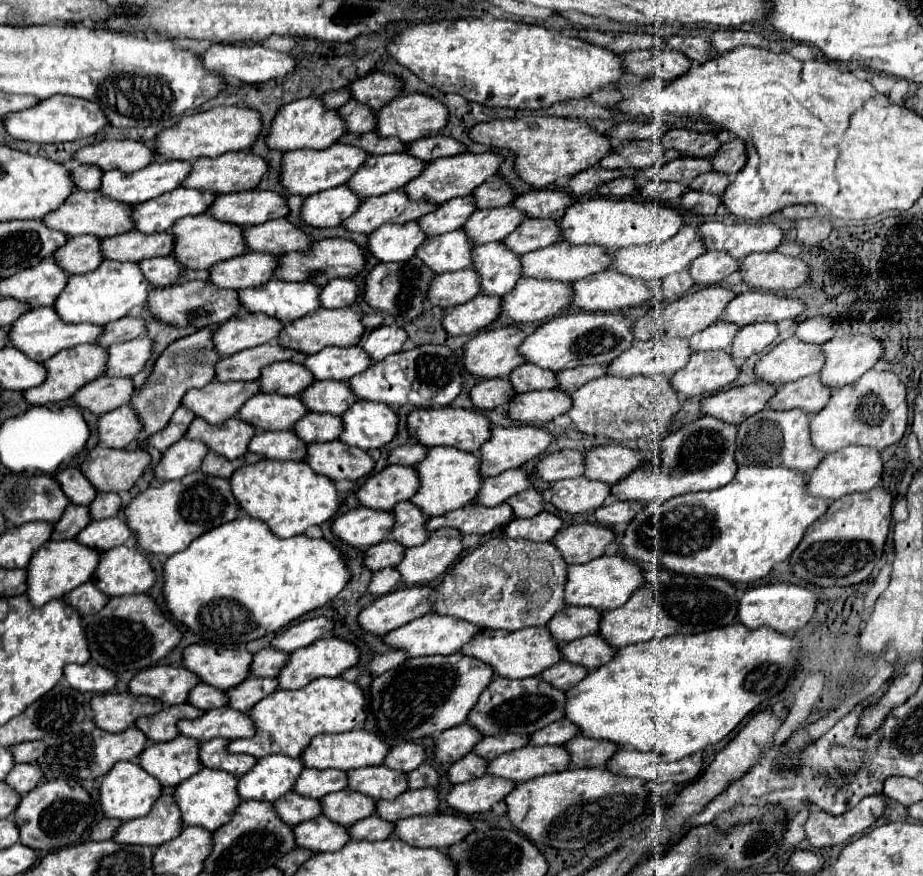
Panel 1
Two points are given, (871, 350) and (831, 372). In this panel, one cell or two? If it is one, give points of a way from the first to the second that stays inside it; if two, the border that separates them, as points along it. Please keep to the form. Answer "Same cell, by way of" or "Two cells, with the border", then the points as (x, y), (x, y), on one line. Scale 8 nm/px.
Same cell, by way of (851, 359)

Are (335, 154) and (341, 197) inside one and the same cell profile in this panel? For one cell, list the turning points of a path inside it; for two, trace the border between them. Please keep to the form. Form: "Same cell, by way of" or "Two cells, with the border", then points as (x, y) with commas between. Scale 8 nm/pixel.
Two cells, with the border (304, 198), (319, 193), (320, 191), (325, 191), (328, 189), (332, 189), (332, 187), (339, 187), (340, 185), (345, 184)

